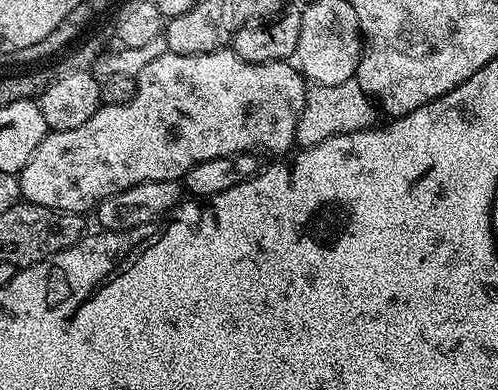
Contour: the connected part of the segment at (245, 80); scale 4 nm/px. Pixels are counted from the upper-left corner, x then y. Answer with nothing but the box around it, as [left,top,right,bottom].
[17,47,308,214]

